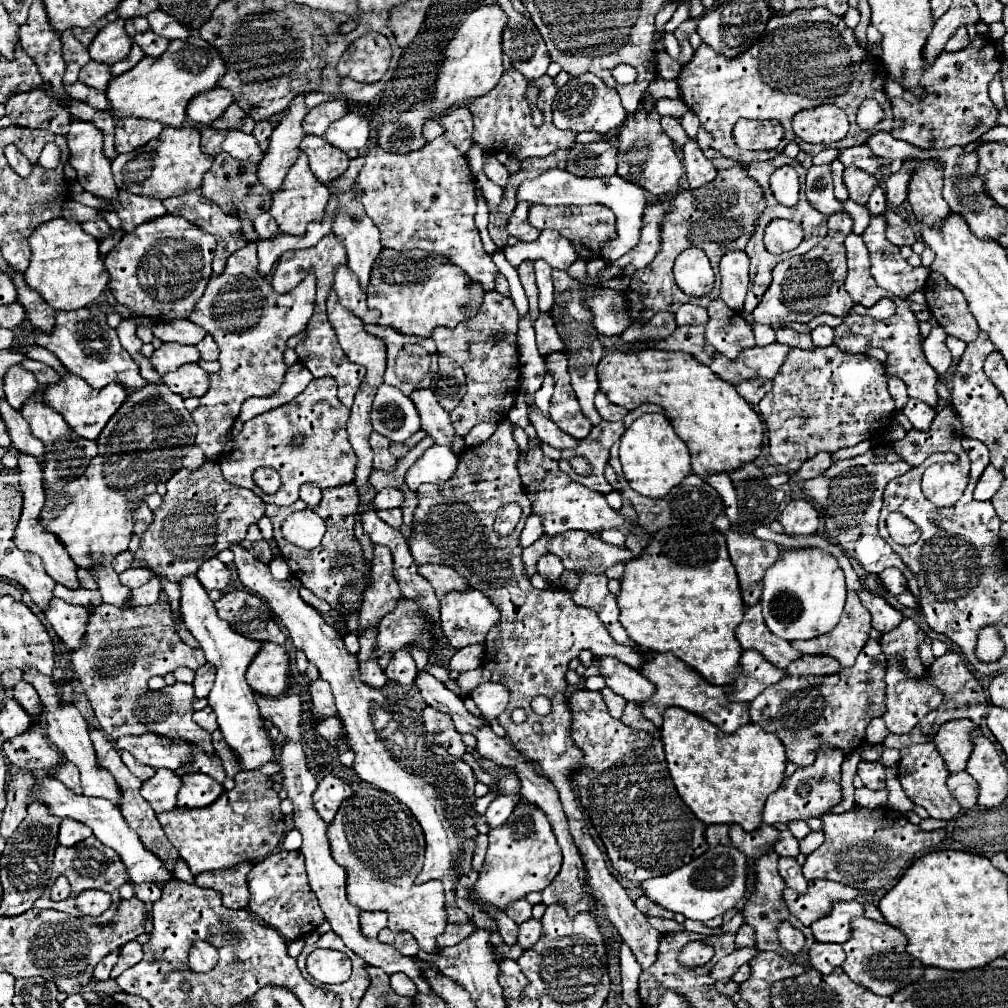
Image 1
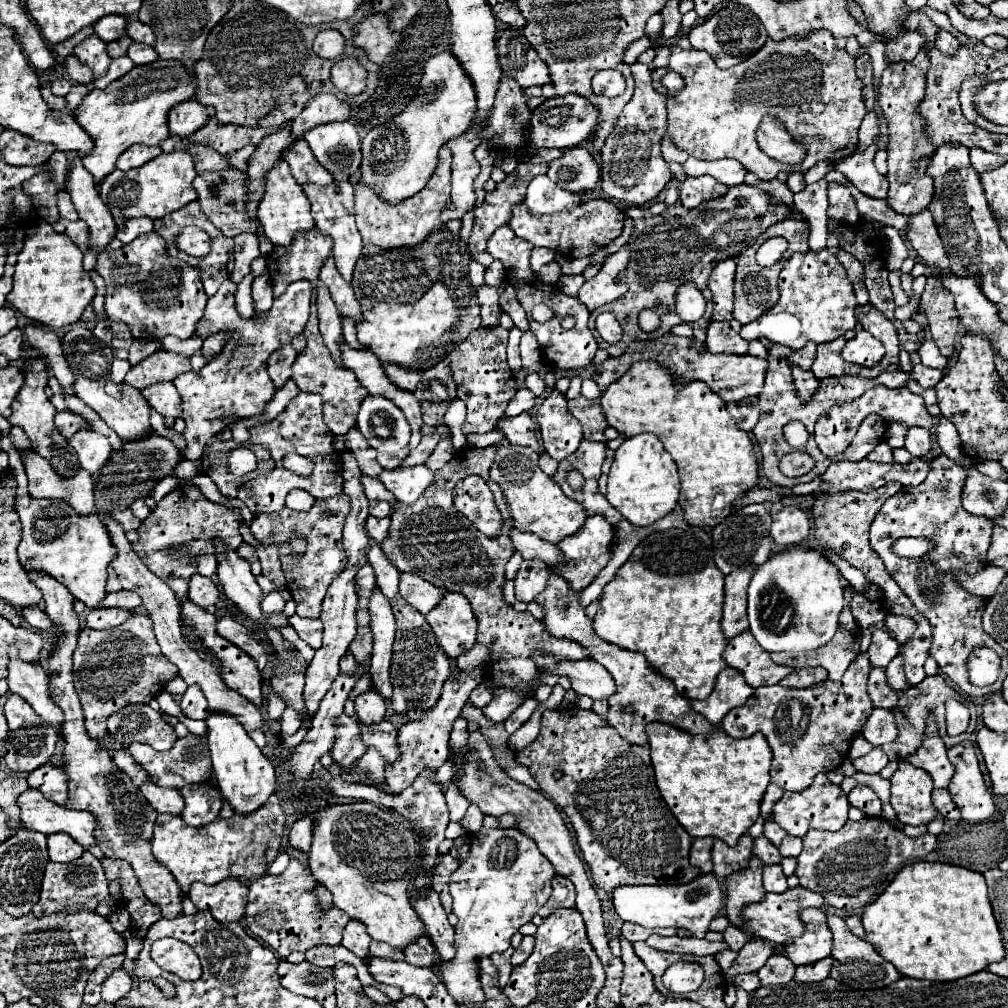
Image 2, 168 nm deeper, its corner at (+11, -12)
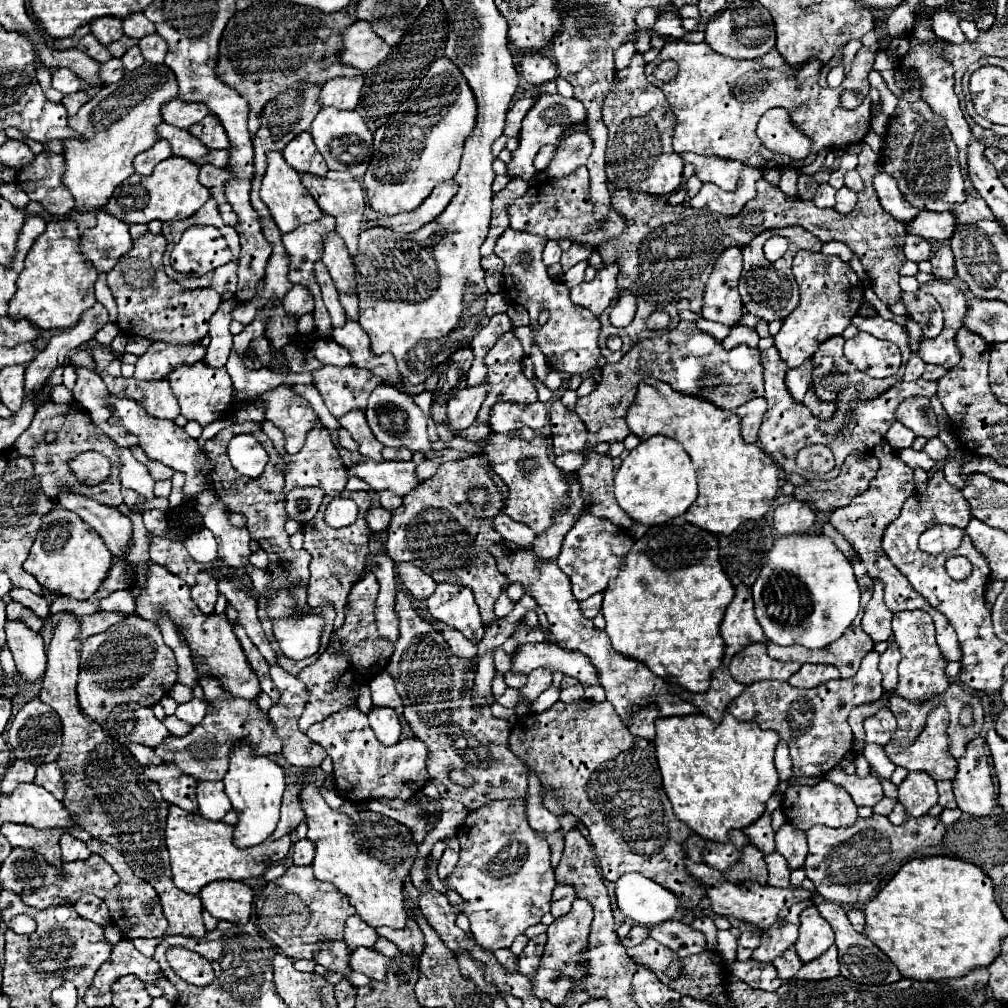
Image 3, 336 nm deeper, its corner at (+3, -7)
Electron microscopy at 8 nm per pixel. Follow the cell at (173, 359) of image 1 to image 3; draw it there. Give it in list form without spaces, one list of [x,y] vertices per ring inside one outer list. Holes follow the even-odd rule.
[[[153,342],[149,350],[143,356],[139,356],[135,364],[135,378],[137,380],[161,380],[177,364],[195,364],[203,360],[205,352],[207,348],[201,342],[195,342],[195,344]]]

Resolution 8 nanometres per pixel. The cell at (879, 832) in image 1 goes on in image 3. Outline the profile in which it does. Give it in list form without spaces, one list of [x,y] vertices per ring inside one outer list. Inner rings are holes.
[[[873,814],[871,818],[857,818],[847,828],[813,826],[807,830],[809,854],[805,860],[805,874],[815,884],[817,894],[837,904],[869,902],[881,886],[885,886],[895,872],[913,858],[915,852],[927,846],[937,846],[945,834],[939,818],[921,816],[907,818],[901,826],[893,826],[885,816]]]

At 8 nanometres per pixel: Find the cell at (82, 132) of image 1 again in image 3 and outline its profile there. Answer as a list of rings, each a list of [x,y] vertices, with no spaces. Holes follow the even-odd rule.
[[[97,210],[97,226],[85,230],[79,240],[81,254],[97,268],[97,272],[111,272],[131,246],[129,226],[103,210]]]

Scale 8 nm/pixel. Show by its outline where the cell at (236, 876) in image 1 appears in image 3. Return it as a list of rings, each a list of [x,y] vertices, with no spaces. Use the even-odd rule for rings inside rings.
[[[211,882],[199,892],[199,898],[203,908],[217,920],[247,924],[251,918],[253,890],[245,882]]]

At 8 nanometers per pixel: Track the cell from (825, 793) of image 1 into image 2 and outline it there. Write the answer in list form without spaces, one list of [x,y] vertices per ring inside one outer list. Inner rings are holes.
[[[819,773],[813,779],[813,785],[809,785],[809,789],[801,793],[783,793],[783,797],[773,807],[771,819],[779,823],[789,835],[803,837],[811,829],[827,829],[827,831],[841,829],[847,821],[847,809],[849,809],[849,801],[841,793],[841,789],[829,783],[827,773]]]

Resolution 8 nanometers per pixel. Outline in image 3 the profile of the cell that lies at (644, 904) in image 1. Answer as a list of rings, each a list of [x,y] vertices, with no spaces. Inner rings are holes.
[[[633,926],[631,932],[629,932],[625,938],[619,938],[619,942],[621,942],[625,948],[629,948],[629,946],[641,944],[647,936],[649,936],[649,928],[645,928],[645,926]]]

